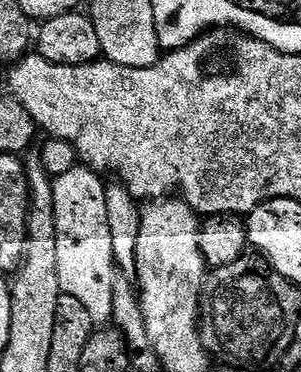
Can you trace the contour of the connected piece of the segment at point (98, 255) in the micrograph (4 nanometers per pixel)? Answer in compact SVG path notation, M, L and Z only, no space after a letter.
M76 165L69 173L54 176L53 209L57 213L57 273L61 276L63 294L77 297L92 317L96 325L107 325L113 319L113 285L117 276L115 254L113 253L113 233L109 233L109 216L106 208L108 184L102 182L100 172L86 165Z

